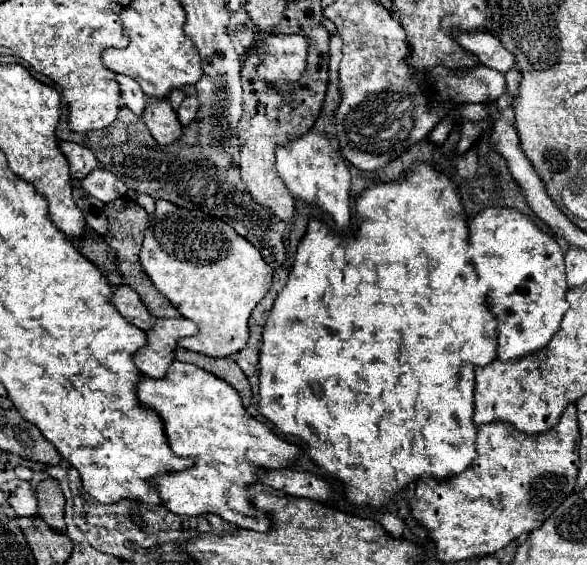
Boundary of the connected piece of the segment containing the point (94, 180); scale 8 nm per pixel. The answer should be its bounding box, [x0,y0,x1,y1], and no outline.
[82,169,128,203]

